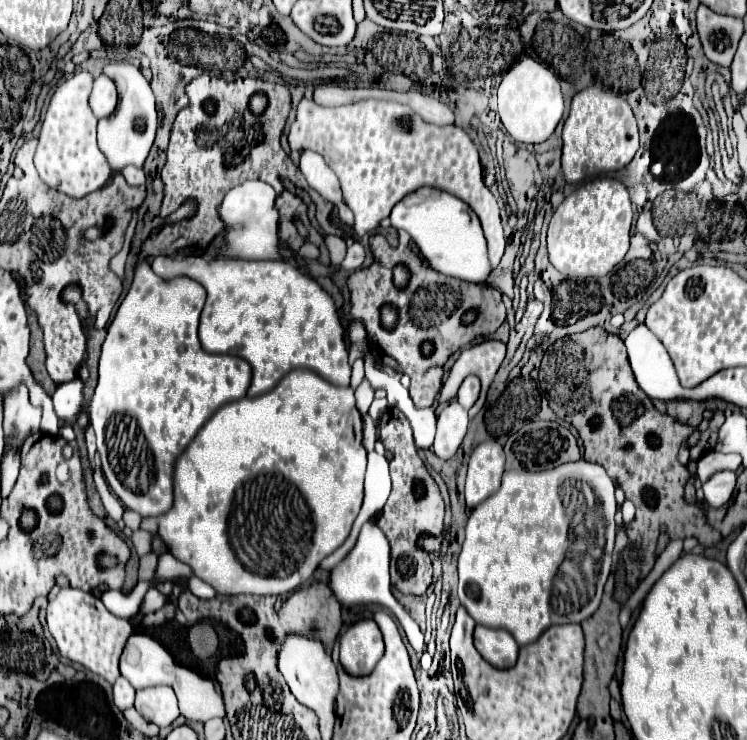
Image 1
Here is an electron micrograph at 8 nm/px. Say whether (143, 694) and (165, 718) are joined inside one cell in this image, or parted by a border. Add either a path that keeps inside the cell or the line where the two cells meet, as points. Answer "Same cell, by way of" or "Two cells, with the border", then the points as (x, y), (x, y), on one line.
Same cell, by way of (154, 706)

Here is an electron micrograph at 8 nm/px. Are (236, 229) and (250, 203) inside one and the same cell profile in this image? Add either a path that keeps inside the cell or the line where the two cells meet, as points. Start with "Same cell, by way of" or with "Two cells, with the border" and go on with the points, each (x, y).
Same cell, by way of (239, 216)

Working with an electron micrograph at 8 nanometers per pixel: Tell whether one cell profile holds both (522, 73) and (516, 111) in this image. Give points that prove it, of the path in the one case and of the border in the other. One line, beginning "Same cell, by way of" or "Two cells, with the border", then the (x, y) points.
Same cell, by way of (526, 93)

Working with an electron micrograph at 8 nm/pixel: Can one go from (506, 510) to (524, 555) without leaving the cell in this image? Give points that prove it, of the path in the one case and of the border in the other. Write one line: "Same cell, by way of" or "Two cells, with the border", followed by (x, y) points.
Same cell, by way of (525, 530)

